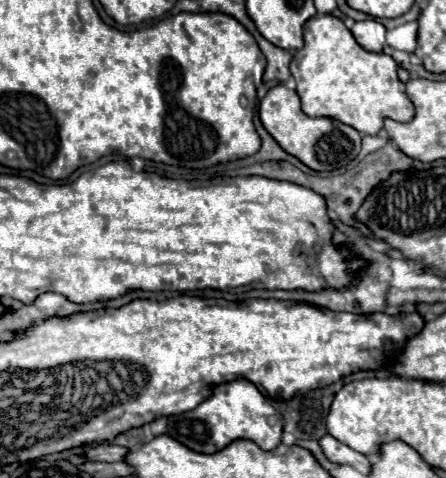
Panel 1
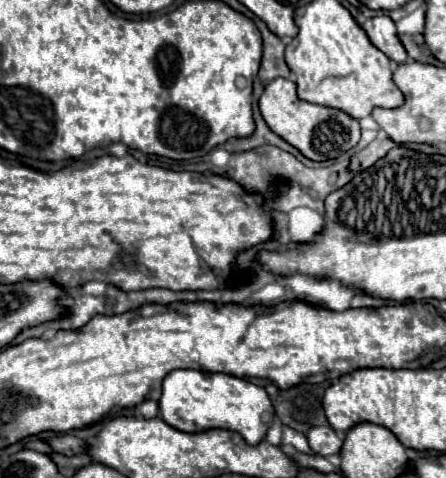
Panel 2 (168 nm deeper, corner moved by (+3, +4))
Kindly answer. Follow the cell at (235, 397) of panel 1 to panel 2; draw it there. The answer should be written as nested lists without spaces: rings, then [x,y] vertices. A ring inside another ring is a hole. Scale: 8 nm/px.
[[[179,369],[179,371],[171,371],[165,381],[163,381],[163,395],[159,399],[159,411],[161,411],[161,419],[171,425],[177,431],[183,433],[203,433],[209,429],[229,429],[229,431],[237,431],[243,435],[243,439],[249,445],[259,445],[269,427],[273,425],[275,419],[275,409],[271,399],[267,397],[267,391],[263,387],[257,387],[245,379],[233,377],[233,375],[221,375],[221,373],[205,373],[205,371],[193,371],[193,369]]]

